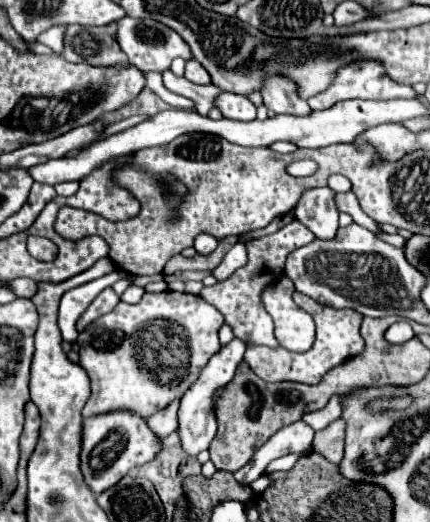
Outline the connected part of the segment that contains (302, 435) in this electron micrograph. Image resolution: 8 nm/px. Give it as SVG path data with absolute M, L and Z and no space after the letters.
M297 421L289 427L283 427L281 431L277 431L251 459L251 463L247 463L245 467L241 467L239 471L235 471L235 479L241 481L243 485L253 483L255 479L259 479L267 465L287 453L299 453L311 447L315 431L305 423L305 421Z

